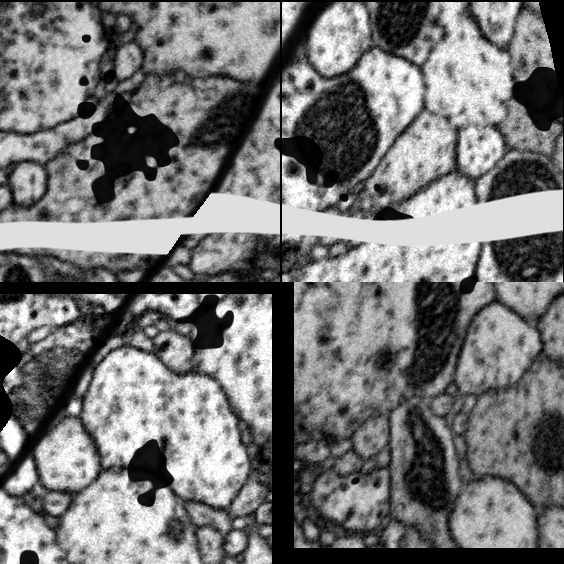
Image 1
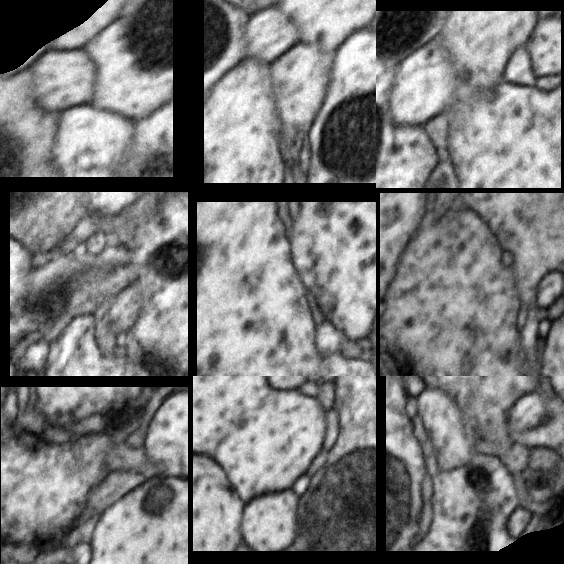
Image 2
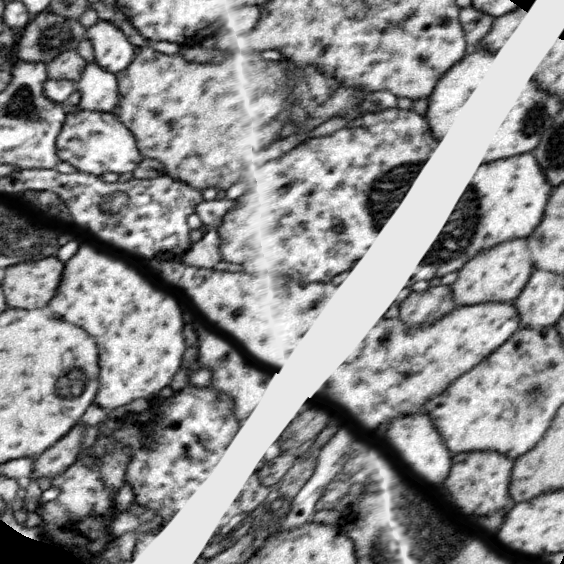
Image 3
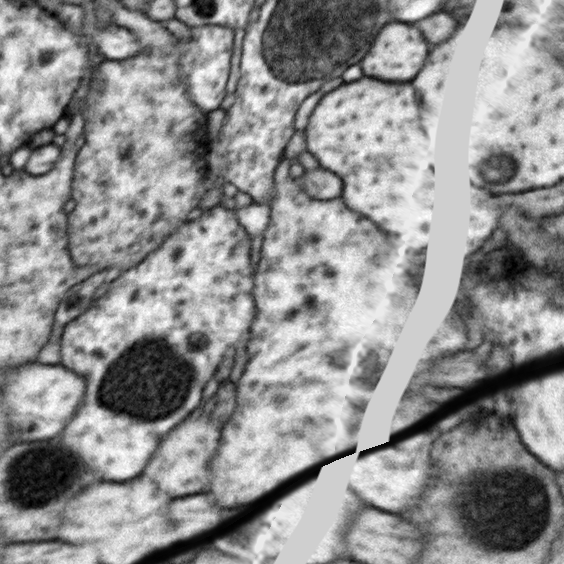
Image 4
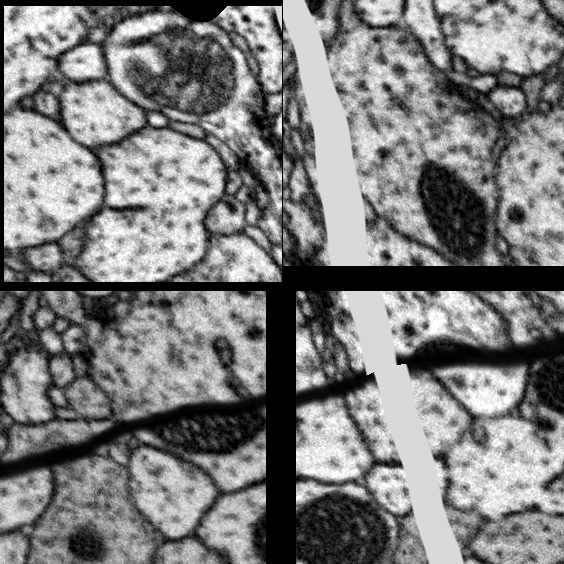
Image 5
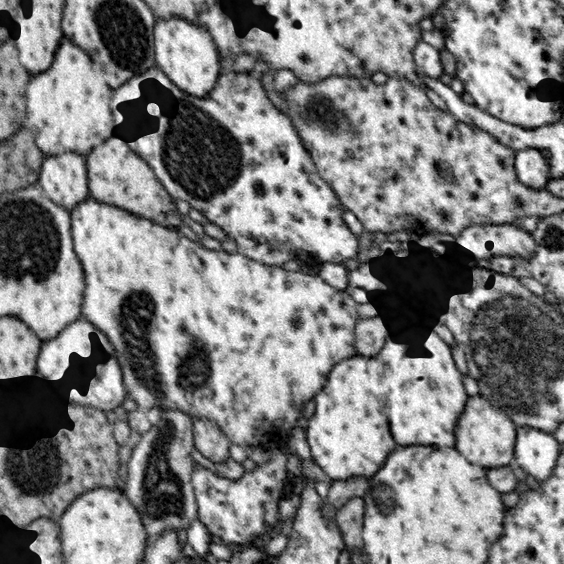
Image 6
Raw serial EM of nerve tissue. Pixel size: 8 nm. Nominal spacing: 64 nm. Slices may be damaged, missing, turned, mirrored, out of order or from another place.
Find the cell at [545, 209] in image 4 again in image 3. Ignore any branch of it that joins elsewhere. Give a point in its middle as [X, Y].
[55, 460]

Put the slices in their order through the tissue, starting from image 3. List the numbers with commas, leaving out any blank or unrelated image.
3, 4, 2, 6, 1, 5

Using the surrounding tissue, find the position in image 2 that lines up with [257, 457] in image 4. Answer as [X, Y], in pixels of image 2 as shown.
[242, 113]

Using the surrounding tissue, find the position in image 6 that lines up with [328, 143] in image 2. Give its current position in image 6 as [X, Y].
[187, 182]

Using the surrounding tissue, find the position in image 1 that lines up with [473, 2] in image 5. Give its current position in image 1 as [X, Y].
[29, 91]

